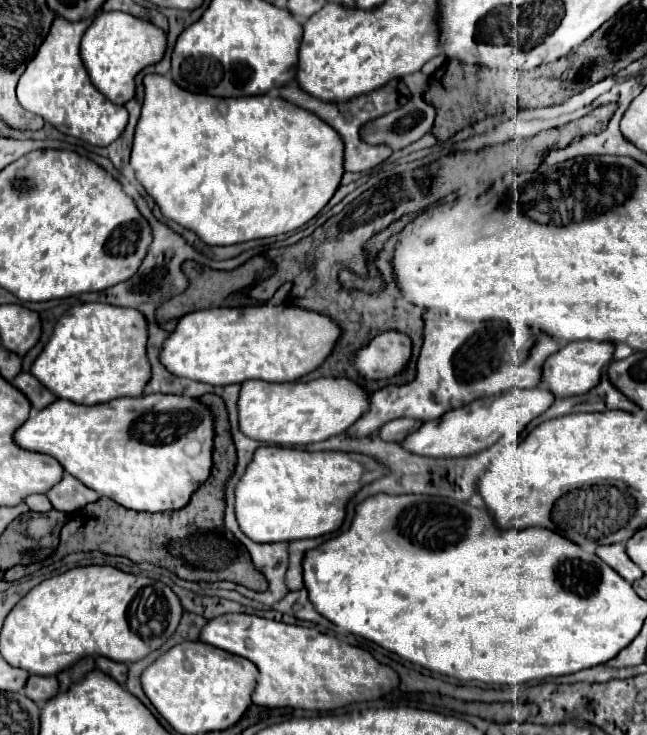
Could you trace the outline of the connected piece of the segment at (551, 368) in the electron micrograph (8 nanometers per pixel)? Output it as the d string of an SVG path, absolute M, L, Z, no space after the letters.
M592 341L566 343L560 351L556 351L546 359L542 383L556 395L556 399L582 395L584 391L590 391L592 387L596 387L596 383L600 383L602 373L612 361L612 355L614 355L614 343L592 343Z

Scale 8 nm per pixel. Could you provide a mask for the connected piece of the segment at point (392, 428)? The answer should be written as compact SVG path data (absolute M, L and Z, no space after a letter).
M394 419L390 423L386 423L382 429L380 429L380 437L384 441L402 441L406 439L412 431L416 431L420 425L420 421L414 421L414 419Z

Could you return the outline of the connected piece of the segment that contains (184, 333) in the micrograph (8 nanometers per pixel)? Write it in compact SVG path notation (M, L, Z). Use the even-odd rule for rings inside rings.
M216 307L184 315L164 343L160 359L174 375L210 385L248 379L286 383L316 371L332 353L340 335L340 325L332 317L304 307Z

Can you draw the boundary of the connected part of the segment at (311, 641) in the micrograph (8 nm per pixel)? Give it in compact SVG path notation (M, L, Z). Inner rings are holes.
M222 615L208 621L200 639L228 653L246 657L258 667L260 677L252 701L260 707L332 711L350 703L380 699L400 685L398 673L378 663L368 651L340 645L334 637L310 627L286 625L254 615Z

